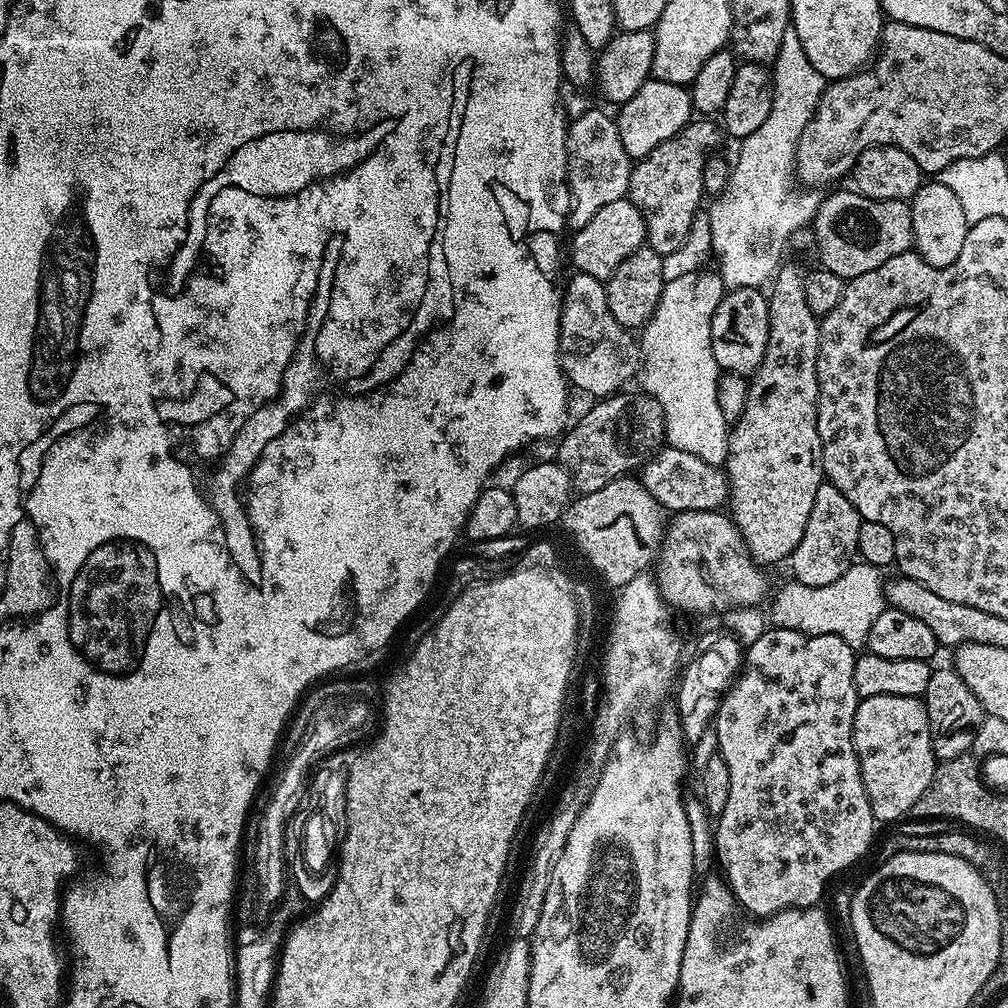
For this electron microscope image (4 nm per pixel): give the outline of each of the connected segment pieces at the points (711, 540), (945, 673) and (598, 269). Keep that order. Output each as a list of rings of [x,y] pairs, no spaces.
[[[720,510],[675,513],[664,529],[658,568],[659,564],[664,571],[662,595],[665,601],[688,612],[724,614],[734,608],[755,608],[763,605],[764,595],[765,600],[769,595],[765,569],[752,559],[731,515]]]
[[[936,666],[930,674],[930,683],[926,685],[922,699],[930,722],[930,742],[937,761],[965,755],[971,749],[974,734],[978,734],[978,726],[982,726],[986,715],[978,698],[974,698],[970,686],[962,682],[955,667],[939,668]]]
[[[625,198],[602,206],[602,210],[598,210],[598,214],[594,214],[590,222],[586,222],[586,226],[575,229],[571,235],[573,269],[607,282],[614,270],[618,270],[618,266],[622,266],[622,262],[626,262],[630,254],[634,254],[634,250],[645,247],[648,231],[644,215],[640,213],[638,206]]]

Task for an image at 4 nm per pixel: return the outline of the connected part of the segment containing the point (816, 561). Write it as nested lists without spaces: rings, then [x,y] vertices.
[[[822,483],[818,486],[818,494],[814,494],[814,510],[810,510],[810,518],[806,518],[806,531],[802,534],[802,542],[792,552],[790,565],[795,583],[806,586],[830,586],[834,578],[842,578],[846,570],[857,559],[858,530],[860,515],[856,507],[838,490],[838,486]]]

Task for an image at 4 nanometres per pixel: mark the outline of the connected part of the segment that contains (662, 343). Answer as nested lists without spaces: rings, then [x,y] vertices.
[[[703,268],[665,281],[654,314],[641,329],[639,345],[642,365],[640,383],[643,391],[663,408],[665,441],[669,447],[697,454],[704,462],[719,467],[727,461],[729,427],[717,402],[718,380],[722,373],[714,358],[710,322],[725,294],[724,280],[717,271]]]

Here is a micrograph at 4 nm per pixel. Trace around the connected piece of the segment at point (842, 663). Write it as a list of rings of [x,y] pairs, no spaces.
[[[769,627],[753,644],[747,645],[742,656],[740,674],[731,688],[720,699],[720,705],[714,717],[714,729],[717,732],[718,755],[726,762],[730,770],[730,798],[726,798],[726,806],[714,824],[714,860],[722,873],[736,901],[740,903],[747,915],[753,918],[773,916],[787,908],[811,908],[821,903],[828,883],[843,868],[856,864],[868,852],[872,844],[872,835],[878,828],[878,822],[870,810],[868,795],[862,782],[860,763],[854,750],[852,731],[854,730],[854,714],[858,697],[854,686],[854,662],[857,653],[842,638],[834,634],[807,636],[805,632],[789,628]]]

